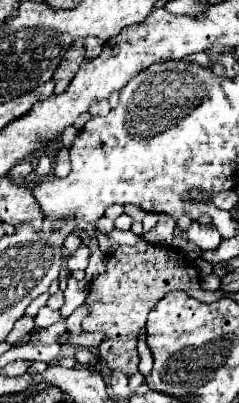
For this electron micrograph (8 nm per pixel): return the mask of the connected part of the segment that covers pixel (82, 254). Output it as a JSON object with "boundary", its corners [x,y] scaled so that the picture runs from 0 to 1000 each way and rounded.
{"boundary":[[[347,608],[347,613],[322,618],[322,628],[301,628],[285,640],[280,663],[289,672],[356,667],[368,658],[372,633],[381,633],[381,613],[372,608]]]}

